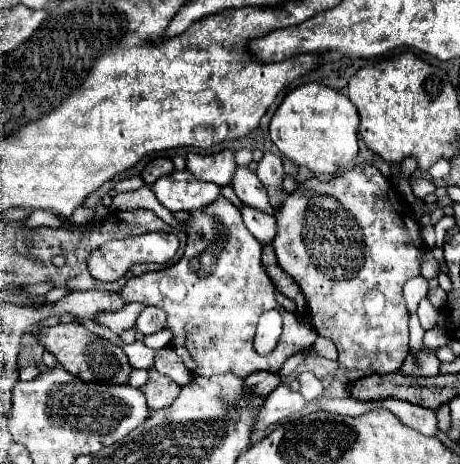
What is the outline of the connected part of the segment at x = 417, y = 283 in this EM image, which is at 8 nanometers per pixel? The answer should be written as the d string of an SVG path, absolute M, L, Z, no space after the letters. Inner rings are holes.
M413 277L405 283L403 287L403 295L405 295L405 301L407 301L407 309L413 313L417 311L417 305L419 301L427 295L427 279L425 277Z

